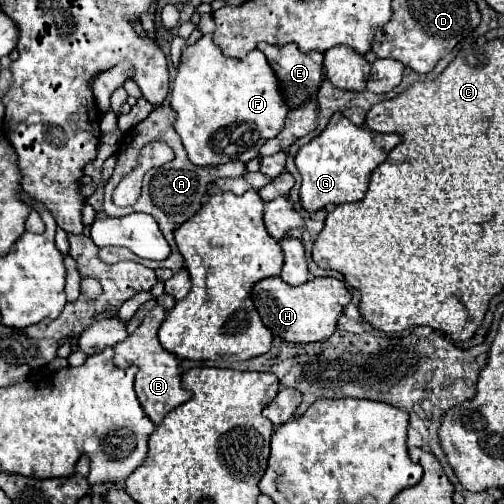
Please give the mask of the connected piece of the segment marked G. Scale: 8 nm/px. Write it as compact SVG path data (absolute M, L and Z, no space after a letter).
M334 113L324 131L296 153L296 167L302 175L300 203L306 211L318 211L326 205L354 203L366 195L372 171L400 143L398 135L382 135L356 127L342 113Z

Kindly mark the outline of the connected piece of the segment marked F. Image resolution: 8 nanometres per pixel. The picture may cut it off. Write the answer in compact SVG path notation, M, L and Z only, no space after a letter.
M202 35L194 45L182 51L180 65L176 67L176 79L170 91L170 107L176 113L174 129L182 137L188 159L194 165L222 165L228 161L242 161L258 157L260 145L280 133L288 107L278 93L276 77L262 51L254 49L244 59L226 57L220 47L212 43L210 35Z

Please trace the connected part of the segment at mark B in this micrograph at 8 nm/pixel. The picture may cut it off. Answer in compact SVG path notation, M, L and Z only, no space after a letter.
M156 307L156 309L148 311L148 315L142 319L140 327L114 347L114 365L116 367L130 367L130 365L138 367L136 381L134 381L136 395L138 395L138 401L140 401L142 409L146 411L146 415L156 425L164 419L166 413L170 413L172 409L176 409L178 405L186 403L192 397L190 391L184 391L182 385L180 385L180 373L178 373L176 355L168 353L158 343L158 335L156 333L158 333L158 327L162 325L164 317L166 317L166 311L162 307Z

